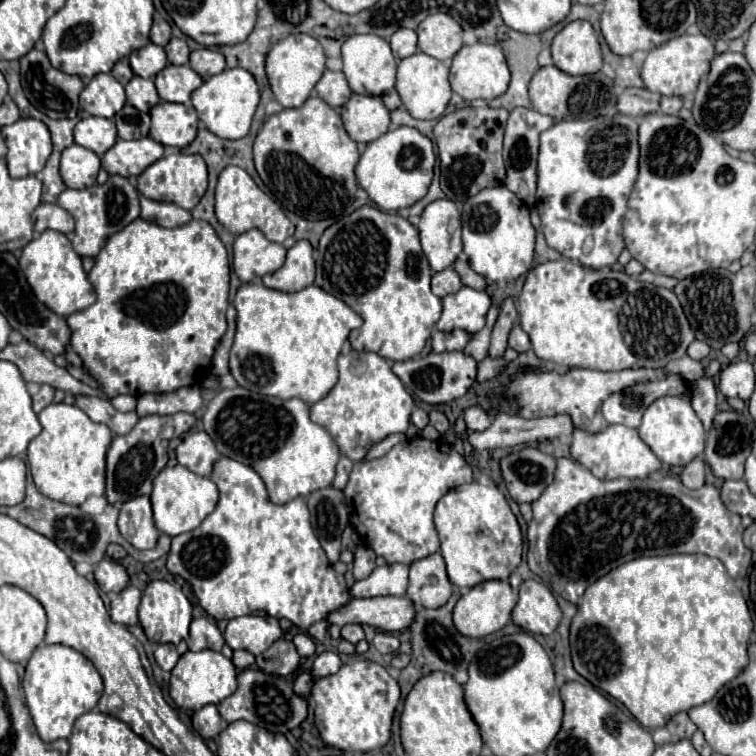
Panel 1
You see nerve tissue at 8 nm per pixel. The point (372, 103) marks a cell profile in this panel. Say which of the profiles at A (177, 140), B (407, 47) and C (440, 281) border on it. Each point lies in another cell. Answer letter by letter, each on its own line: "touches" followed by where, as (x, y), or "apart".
A: apart
B: apart
C: apart

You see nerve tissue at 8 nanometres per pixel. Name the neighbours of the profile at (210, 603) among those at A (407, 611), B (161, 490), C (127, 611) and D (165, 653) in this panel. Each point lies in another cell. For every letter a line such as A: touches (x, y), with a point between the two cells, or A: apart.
A: touches (340, 608)
B: touches (208, 514)
C: apart
D: apart

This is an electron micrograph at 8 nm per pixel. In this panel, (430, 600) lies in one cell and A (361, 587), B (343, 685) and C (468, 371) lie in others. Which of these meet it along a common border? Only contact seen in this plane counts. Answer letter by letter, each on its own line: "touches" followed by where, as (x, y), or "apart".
A: touches (407, 580)
B: apart
C: apart

